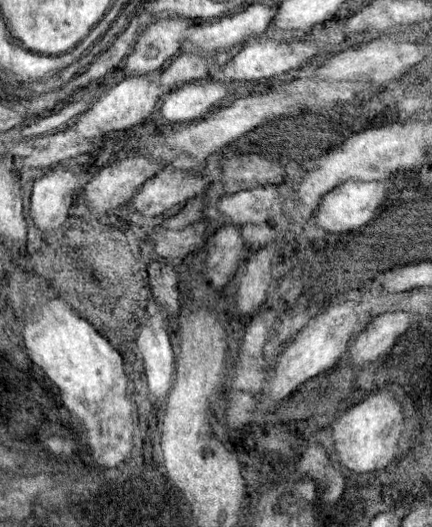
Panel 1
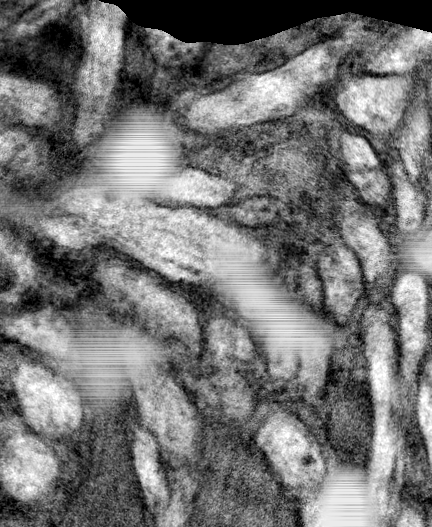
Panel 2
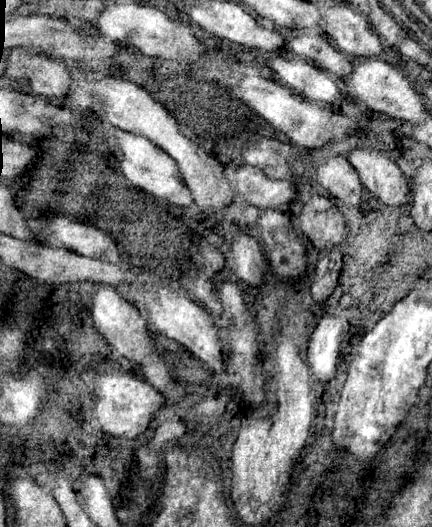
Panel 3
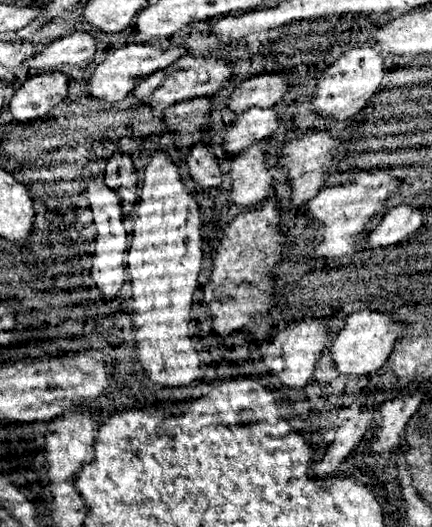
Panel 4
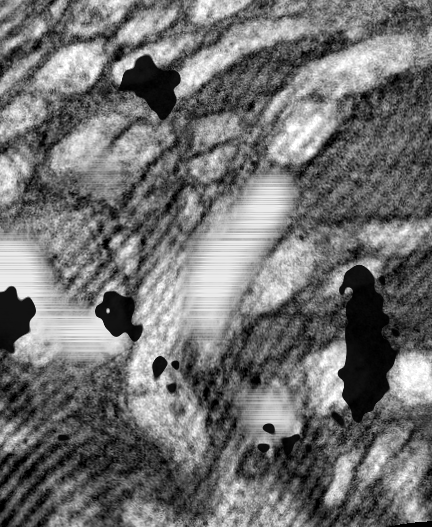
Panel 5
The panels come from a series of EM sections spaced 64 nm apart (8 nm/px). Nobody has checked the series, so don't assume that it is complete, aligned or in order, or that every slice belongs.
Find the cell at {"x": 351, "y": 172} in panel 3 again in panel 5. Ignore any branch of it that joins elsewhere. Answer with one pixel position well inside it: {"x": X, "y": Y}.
{"x": 142, "y": 145}

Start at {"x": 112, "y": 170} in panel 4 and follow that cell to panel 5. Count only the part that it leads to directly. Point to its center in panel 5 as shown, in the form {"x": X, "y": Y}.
{"x": 128, "y": 244}

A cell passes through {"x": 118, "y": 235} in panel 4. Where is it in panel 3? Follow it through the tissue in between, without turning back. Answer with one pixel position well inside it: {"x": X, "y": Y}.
{"x": 322, "y": 345}

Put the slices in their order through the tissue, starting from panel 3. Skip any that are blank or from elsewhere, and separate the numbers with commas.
3, 1, 5, 2, 4

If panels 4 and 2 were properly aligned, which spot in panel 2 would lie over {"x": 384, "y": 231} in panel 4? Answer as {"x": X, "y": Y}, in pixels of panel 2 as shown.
{"x": 152, "y": 476}

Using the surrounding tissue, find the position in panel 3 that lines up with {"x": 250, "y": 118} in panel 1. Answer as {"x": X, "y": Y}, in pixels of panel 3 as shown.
{"x": 242, "y": 89}

